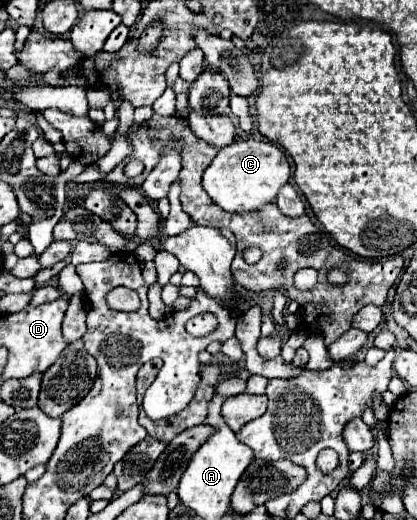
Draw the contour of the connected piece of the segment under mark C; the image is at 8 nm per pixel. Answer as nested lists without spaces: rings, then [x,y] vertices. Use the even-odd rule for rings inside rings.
[[[236,140],[226,148],[218,150],[216,158],[204,172],[202,186],[208,196],[226,212],[242,214],[242,212],[256,212],[266,204],[274,204],[280,188],[290,178],[290,164],[284,152],[262,140]]]

